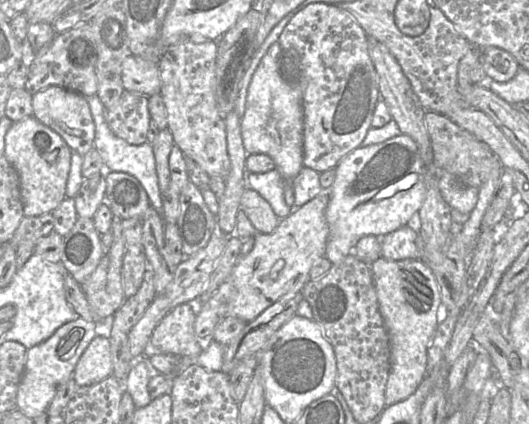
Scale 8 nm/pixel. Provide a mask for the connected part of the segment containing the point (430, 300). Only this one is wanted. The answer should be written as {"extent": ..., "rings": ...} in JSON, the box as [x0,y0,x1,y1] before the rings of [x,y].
{"extent":[370,257,441,406],"rings":[[[380,257],[371,264],[370,270],[377,294],[379,312],[390,343],[390,369],[385,389],[385,406],[391,406],[413,394],[427,375],[427,352],[438,326],[441,294],[432,270],[421,259],[393,261]]]}

